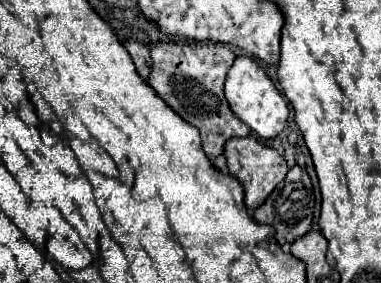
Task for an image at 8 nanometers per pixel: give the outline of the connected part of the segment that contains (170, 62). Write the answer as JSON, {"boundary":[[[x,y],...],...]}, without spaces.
{"boundary":[[[173,40],[157,42],[151,48],[151,76],[149,84],[155,92],[189,124],[197,126],[201,132],[201,142],[205,154],[213,160],[223,152],[223,146],[229,138],[249,136],[251,128],[245,126],[229,108],[229,102],[223,94],[225,76],[235,60],[235,52],[227,44],[179,44]]]}

